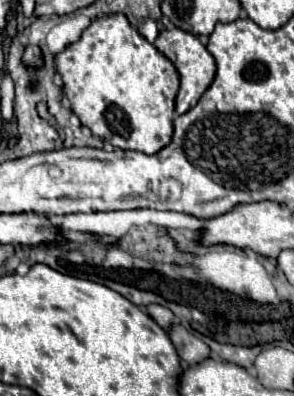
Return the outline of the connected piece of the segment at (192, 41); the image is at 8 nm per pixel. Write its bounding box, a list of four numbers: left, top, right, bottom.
[154,28,216,114]

